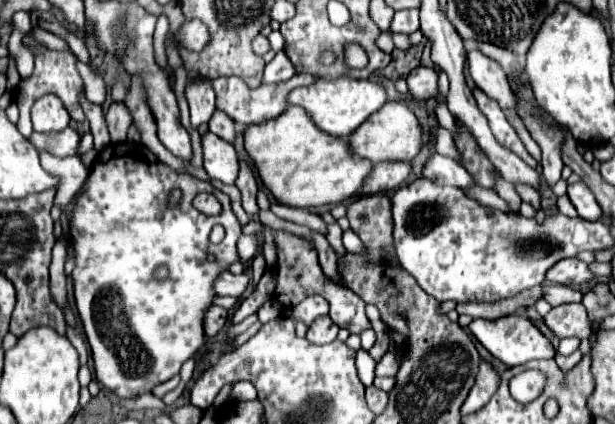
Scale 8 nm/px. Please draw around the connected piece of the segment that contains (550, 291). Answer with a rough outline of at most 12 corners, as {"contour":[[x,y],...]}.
{"contour":[[544,285],[550,305],[579,303],[582,293],[562,285]]}

